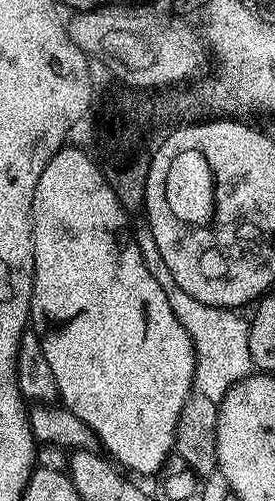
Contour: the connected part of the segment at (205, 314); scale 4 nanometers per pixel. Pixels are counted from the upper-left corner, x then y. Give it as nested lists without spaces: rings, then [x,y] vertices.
[[[135,225],[132,230],[134,242],[140,248],[140,256],[148,272],[156,276],[156,284],[164,288],[164,296],[168,296],[168,304],[176,315],[176,320],[180,320],[184,332],[188,332],[194,345],[196,356],[194,390],[200,396],[208,396],[208,400],[219,403],[237,382],[249,378],[252,373],[252,354],[248,346],[250,323],[245,317],[242,319],[238,315],[241,313],[225,310],[219,306],[200,304],[200,300],[188,296],[188,292],[184,292],[184,288],[180,288],[176,280],[172,280],[172,272],[168,272],[168,264],[164,264],[160,248],[156,248],[156,236],[152,236],[149,225],[141,225]]]

